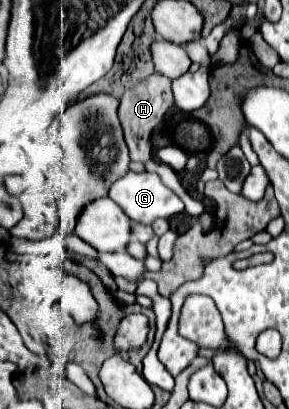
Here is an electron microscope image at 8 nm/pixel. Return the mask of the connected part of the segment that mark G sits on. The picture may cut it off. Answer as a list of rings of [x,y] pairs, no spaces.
[[[129,172],[127,176],[123,176],[121,180],[117,180],[111,190],[109,190],[109,198],[115,200],[121,210],[135,222],[139,224],[153,224],[157,218],[171,218],[175,214],[181,214],[185,210],[181,198],[169,190],[161,178],[153,172],[143,172],[143,174],[135,174],[135,172]]]

